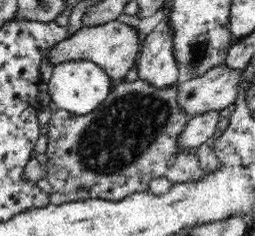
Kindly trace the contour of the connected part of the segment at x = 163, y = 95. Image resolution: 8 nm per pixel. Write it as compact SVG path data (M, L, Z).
M142 79L132 83L120 81L110 95L86 115L76 115L58 108L48 122L49 140L47 155L47 179L53 191L67 195L68 201L91 199L121 200L133 193L149 191L151 179L166 177L170 183L192 183L205 175L195 151L183 151L178 144L178 135L184 131L189 117L178 104L179 90L176 86L159 89Z

